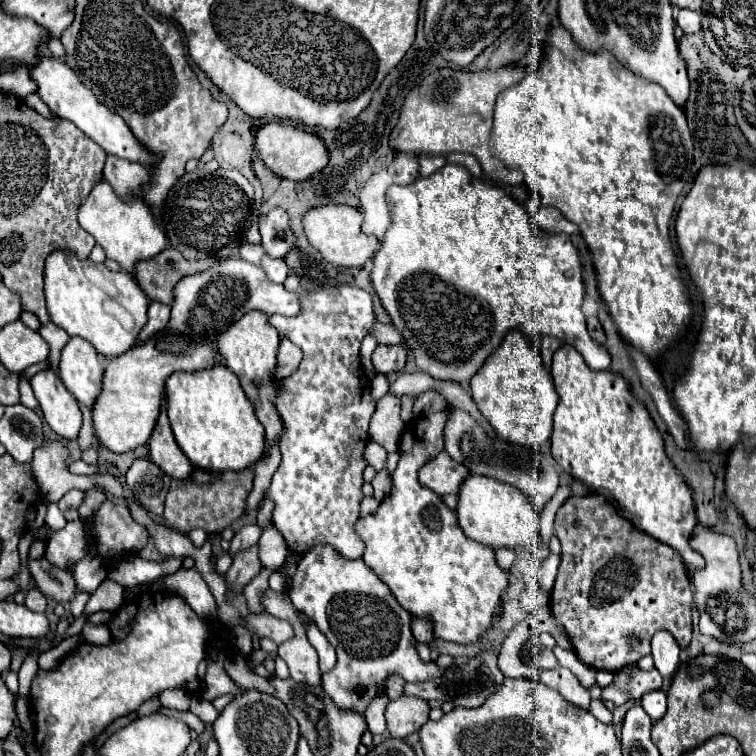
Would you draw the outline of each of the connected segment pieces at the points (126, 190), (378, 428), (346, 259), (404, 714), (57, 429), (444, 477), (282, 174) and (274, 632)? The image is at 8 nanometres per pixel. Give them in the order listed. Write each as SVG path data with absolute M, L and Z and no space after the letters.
M109 154L107 160L105 160L103 176L113 186L115 194L121 200L127 200L129 196L145 200L143 198L143 188L151 182L151 174L141 164L127 162L127 160L121 160L121 158Z
M387 392L383 398L377 400L375 412L371 416L369 438L381 444L387 452L397 452L399 448L399 440L405 428L405 424L399 418L399 412L401 412L401 398Z
M329 204L329 206L313 208L303 216L303 224L305 224L305 234L309 242L333 266L345 266L345 268L363 266L367 260L373 258L373 254L379 248L379 242L375 240L375 236L367 236L361 232L363 212L345 204Z
M401 694L395 700L389 700L385 708L387 730L393 738L407 738L415 730L419 730L429 720L429 704L427 700L419 700L407 694Z
M43 370L31 378L31 386L53 432L63 440L75 440L81 430L81 410L61 378L53 370Z
M447 452L437 454L419 470L419 480L423 486L439 494L457 494L469 470L463 464L457 464Z
M269 122L257 132L255 144L257 144L257 150L259 150L259 158L279 178L307 180L315 172L321 172L327 166L327 148L325 148L323 140L319 140L311 132L299 130L297 126L287 126L287 124L281 124L281 122Z
M249 614L245 626L247 626L247 628L253 626L253 628L257 630L259 638L267 636L267 638L271 638L275 644L281 644L281 642L289 640L291 636L295 636L291 622L279 620L279 618L275 618L275 616L267 616L267 614Z

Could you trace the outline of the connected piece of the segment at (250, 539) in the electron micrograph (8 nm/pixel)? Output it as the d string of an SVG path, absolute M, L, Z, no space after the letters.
M245 524L241 530L235 532L233 540L231 540L231 548L229 548L229 554L235 554L239 550L245 550L249 546L255 546L259 536L261 536L261 528L257 524Z

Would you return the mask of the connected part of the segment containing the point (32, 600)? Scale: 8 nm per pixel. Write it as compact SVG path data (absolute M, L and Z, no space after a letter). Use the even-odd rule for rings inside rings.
M29 590L29 592L27 592L25 606L27 606L29 610L33 610L33 612L45 612L47 600L45 600L45 596L43 596L39 590Z

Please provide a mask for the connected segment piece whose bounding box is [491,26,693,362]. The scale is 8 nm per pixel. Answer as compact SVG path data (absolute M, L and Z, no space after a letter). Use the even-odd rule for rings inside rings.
M563 26L551 28L549 46L544 49L543 58L539 60L537 67L527 66L525 70L527 70L527 76L519 84L503 90L497 96L495 120L493 120L493 132L491 132L493 152L505 166L519 168L521 172L537 178L541 206L557 208L567 220L571 220L573 224L579 226L583 240L587 242L587 248L593 256L599 294L607 306L607 312L611 314L611 318L617 326L619 336L623 340L631 340L631 344L635 344L635 348L639 348L639 352L643 352L647 358L657 362L679 338L683 338L687 334L687 326L693 320L693 306L689 300L687 286L681 282L681 270L677 266L677 256L675 256L671 234L669 234L669 224L671 224L671 216L675 210L675 200L681 194L683 186L687 184L689 172L693 166L693 138L691 138L691 132L687 128L687 118L685 118L683 110L673 104L673 100L665 94L665 90L661 86L651 84L651 82L635 76L633 72L623 68L607 52L601 52L601 54L585 52L583 48L579 48L571 40L571 34Z

